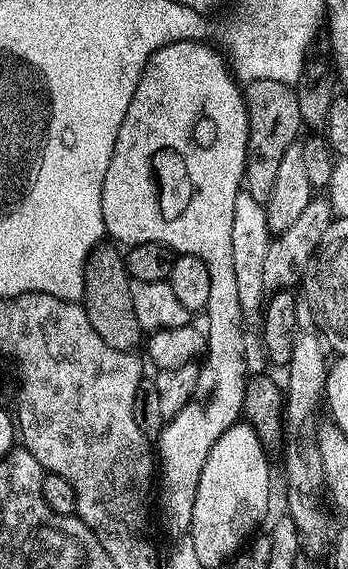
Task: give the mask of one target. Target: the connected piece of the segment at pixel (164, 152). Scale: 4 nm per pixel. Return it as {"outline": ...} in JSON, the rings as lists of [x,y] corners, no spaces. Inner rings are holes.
{"outline":[[[198,38],[172,40],[151,53],[132,94],[132,102],[128,102],[120,134],[116,134],[108,174],[104,174],[102,187],[102,227],[111,241],[122,246],[149,240],[160,242],[174,249],[175,253],[199,256],[208,266],[210,301],[204,309],[206,365],[197,369],[192,398],[169,422],[163,423],[162,433],[156,437],[160,484],[162,480],[162,512],[174,538],[189,533],[192,506],[196,502],[204,462],[220,434],[239,423],[248,387],[246,352],[242,349],[244,317],[237,298],[231,251],[233,203],[243,187],[246,171],[246,104],[242,101],[242,88],[233,80],[235,77],[223,53],[217,47],[209,48],[200,41]]]}

